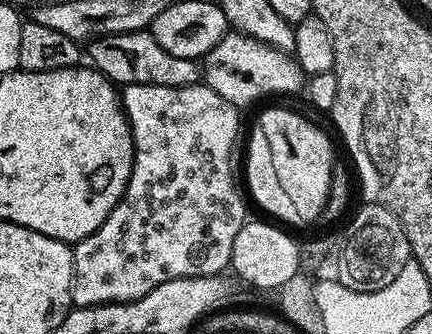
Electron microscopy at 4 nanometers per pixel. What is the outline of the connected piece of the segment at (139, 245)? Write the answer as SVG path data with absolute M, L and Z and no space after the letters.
M205 83L196 85L180 85L166 87L164 85L127 85L124 89L124 101L128 106L128 120L136 142L136 164L129 185L122 195L118 206L110 213L103 225L92 235L73 246L74 251L74 284L72 301L75 306L109 305L111 302L125 302L129 298L137 300L139 293L146 289L159 287L163 278L180 279L181 277L216 276L230 265L232 243L236 243L236 235L248 220L246 205L242 202L242 193L234 182L234 165L230 160L234 157L234 144L238 141L238 113L235 106L230 105L216 91L212 91Z

